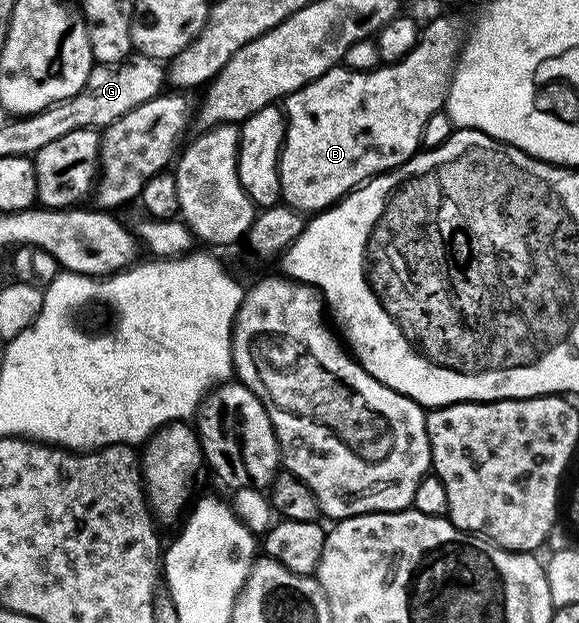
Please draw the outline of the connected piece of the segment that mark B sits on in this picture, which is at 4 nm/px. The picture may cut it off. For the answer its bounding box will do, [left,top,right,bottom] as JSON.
[278,16,465,214]

